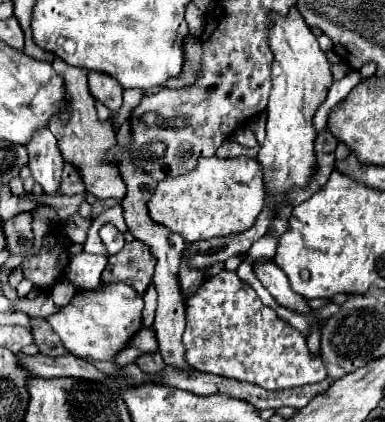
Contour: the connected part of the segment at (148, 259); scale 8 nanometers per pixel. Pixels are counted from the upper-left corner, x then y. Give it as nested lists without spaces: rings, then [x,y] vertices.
[[[132,241],[110,257],[102,273],[102,281],[104,283],[120,281],[134,287],[140,295],[144,295],[144,291],[152,283],[154,265],[156,259],[152,257],[152,253],[148,253],[148,249],[144,249],[140,241]]]

